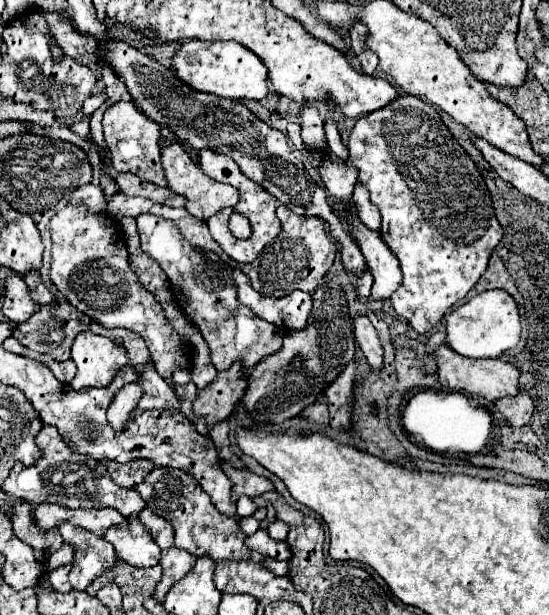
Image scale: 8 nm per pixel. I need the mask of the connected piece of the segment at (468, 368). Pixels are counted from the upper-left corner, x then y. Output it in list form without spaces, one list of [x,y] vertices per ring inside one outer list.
[[[441,345],[433,351],[437,363],[439,383],[447,391],[463,391],[473,397],[483,397],[487,401],[495,401],[501,397],[513,397],[519,391],[519,371],[501,359],[469,359],[455,353],[449,345]]]

